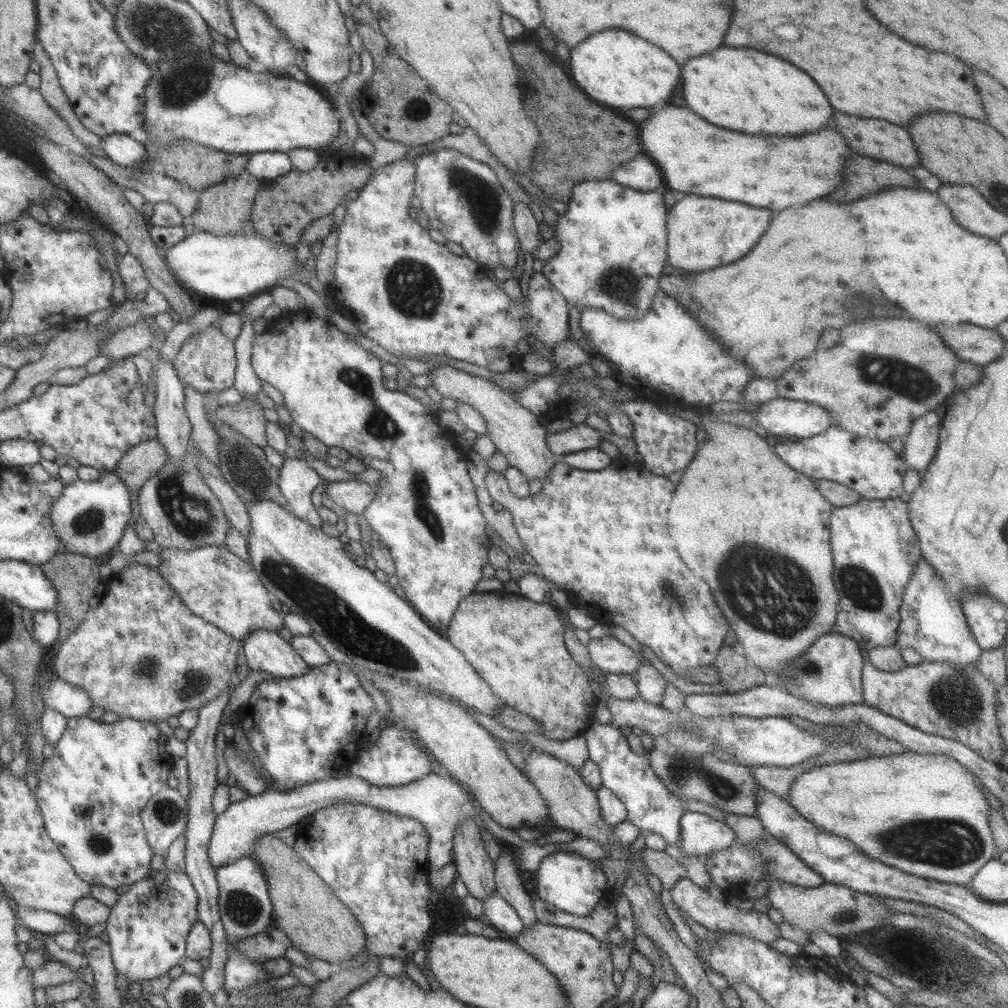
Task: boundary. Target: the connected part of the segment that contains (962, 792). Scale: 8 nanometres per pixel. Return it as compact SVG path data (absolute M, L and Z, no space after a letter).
M908 751L904 754L895 754L894 756L885 756L884 758L866 757L853 761L833 762L822 766L817 766L800 774L792 783L787 792L786 800L790 803L791 808L800 816L806 817L812 824L826 832L844 836L859 848L859 850L874 860L887 864L887 866L902 870L910 875L931 879L937 882L947 884L956 884L969 887L972 878L976 876L978 870L985 866L986 862L993 858L996 852L995 840L989 825L989 808L988 799L980 790L982 784L979 778L974 776L964 765L961 765L954 758L940 753L925 754Z

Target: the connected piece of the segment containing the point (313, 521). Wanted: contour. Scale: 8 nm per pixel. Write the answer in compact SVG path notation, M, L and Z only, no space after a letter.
M290 456L284 459L280 470L279 487L286 500L292 505L291 512L315 528L323 528L324 523L311 496L323 479L304 460Z

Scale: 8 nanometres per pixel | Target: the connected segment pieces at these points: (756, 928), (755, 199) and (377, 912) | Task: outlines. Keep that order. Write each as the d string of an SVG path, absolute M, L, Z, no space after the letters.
M688 878L678 880L676 886L672 888L671 894L676 907L683 912L687 912L693 921L700 923L709 931L736 932L736 934L746 936L746 938L754 938L754 940L760 940L760 942L766 942L766 944L774 943L781 938L779 925L771 922L767 914L756 912L753 909L740 910L740 908L728 904L727 900L722 901L718 898L712 898L707 889L696 886Z
M689 107L644 112L644 118L638 118L638 127L642 153L656 163L667 188L776 212L836 190L845 158L857 154L853 148L848 150L844 138L832 128L798 138L750 136L712 126Z
M339 802L317 810L311 818L312 821L299 830L293 849L334 890L334 895L342 901L342 905L352 911L362 925L370 954L378 958L394 957L405 961L412 958L432 926L428 902L433 892L428 886L431 865L427 855L429 836L425 826L414 818L352 802Z

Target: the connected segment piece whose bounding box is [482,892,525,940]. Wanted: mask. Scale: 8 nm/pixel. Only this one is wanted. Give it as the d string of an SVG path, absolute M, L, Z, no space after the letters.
M498 892L490 895L482 904L490 924L504 937L513 940L525 930L517 911Z

